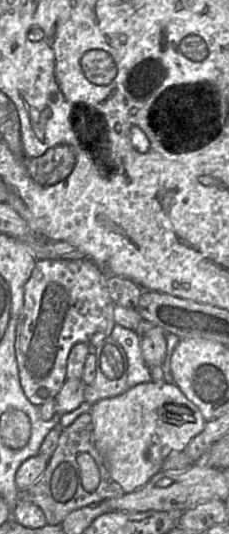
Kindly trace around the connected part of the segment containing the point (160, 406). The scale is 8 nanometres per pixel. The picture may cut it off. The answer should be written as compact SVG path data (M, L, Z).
M166 382L139 384L119 396L98 401L92 405L89 413L93 423L94 445L110 476L125 493L132 493L144 486L161 471L165 458L172 451L183 451L207 423L199 408L175 384Z

